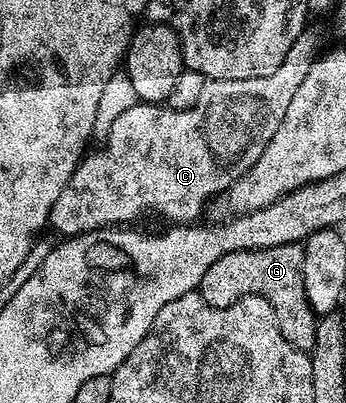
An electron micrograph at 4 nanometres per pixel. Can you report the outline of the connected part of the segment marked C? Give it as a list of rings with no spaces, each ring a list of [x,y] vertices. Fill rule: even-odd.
[[[310,29],[304,30],[300,33],[300,37],[296,37],[296,41],[292,41],[292,49],[288,49],[288,57],[284,57],[284,61],[280,61],[280,69],[276,69],[276,73],[268,73],[268,77],[248,77],[244,81],[209,80],[200,93],[200,101],[196,101],[196,105],[192,105],[192,109],[177,111],[160,103],[136,102],[130,109],[116,118],[116,121],[113,121],[110,132],[107,133],[101,144],[103,145],[102,152],[91,150],[78,164],[78,168],[72,173],[68,185],[64,185],[60,197],[56,197],[56,205],[52,205],[49,226],[55,227],[60,233],[59,236],[69,237],[82,235],[86,231],[100,231],[107,225],[130,225],[133,224],[130,223],[133,219],[138,219],[141,215],[159,215],[162,219],[170,219],[166,221],[174,225],[190,225],[201,220],[198,218],[201,217],[206,202],[216,198],[218,194],[221,196],[223,193],[229,192],[230,186],[244,173],[248,173],[252,169],[252,165],[256,165],[260,153],[264,153],[264,149],[268,149],[268,141],[272,141],[272,137],[276,137],[276,129],[280,129],[280,121],[284,121],[284,113],[288,113],[288,105],[292,102],[292,97],[296,97],[296,89],[300,89],[304,77],[308,77],[308,69],[312,69],[314,60],[320,54],[318,39],[312,31]]]

